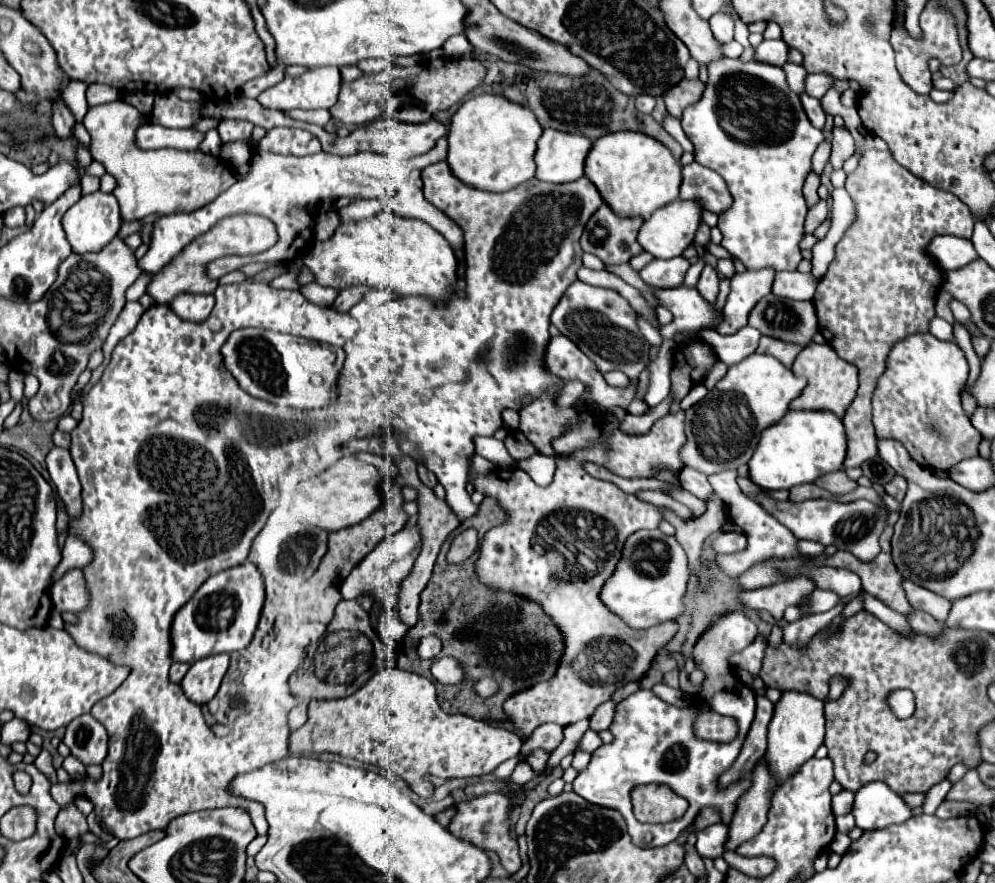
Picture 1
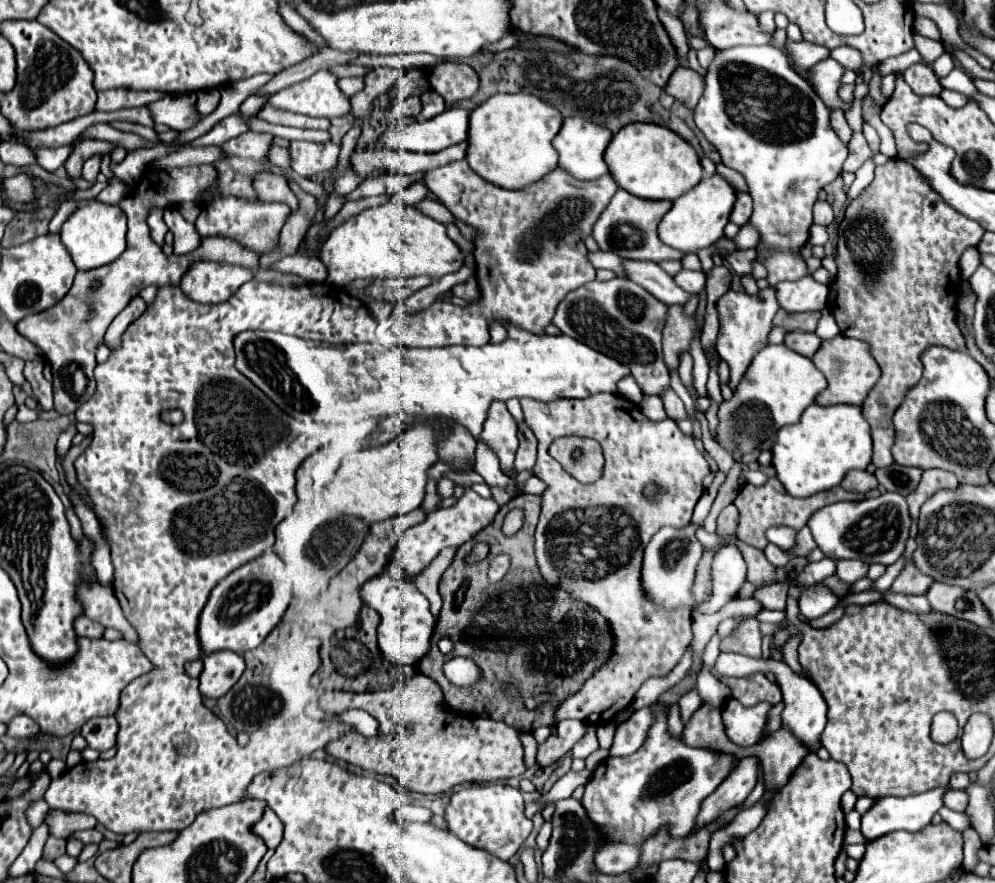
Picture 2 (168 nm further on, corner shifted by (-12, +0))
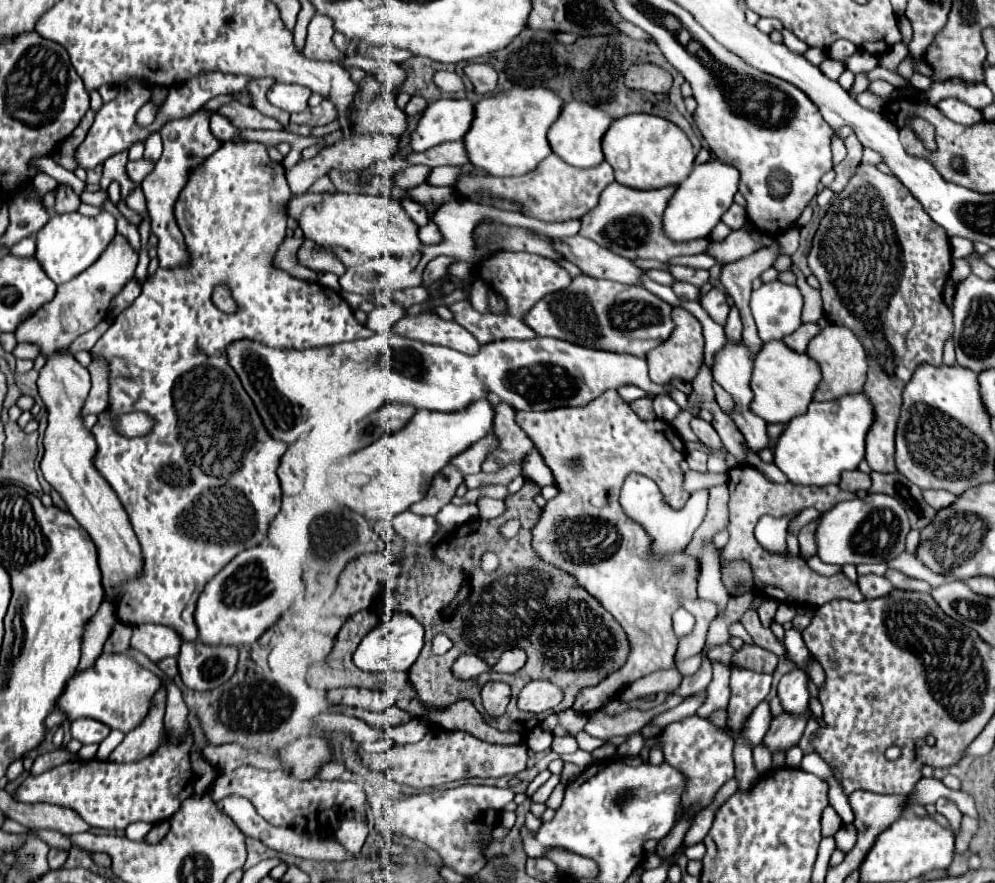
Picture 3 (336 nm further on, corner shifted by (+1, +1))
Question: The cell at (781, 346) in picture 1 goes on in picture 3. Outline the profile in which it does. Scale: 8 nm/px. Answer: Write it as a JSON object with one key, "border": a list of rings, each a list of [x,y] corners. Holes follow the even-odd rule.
{"border":[[[802,323],[794,333],[790,333],[788,337],[784,337],[782,341],[784,341],[790,349],[794,349],[794,351],[798,351],[798,353],[806,353],[808,341],[810,341],[818,331],[820,331],[818,323]]]}

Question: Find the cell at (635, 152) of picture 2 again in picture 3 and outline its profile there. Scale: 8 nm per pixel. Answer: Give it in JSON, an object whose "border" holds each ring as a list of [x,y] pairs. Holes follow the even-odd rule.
{"border":[[[626,115],[616,119],[602,141],[604,157],[612,165],[616,181],[632,189],[658,189],[680,185],[694,169],[694,147],[686,133],[672,121],[656,115]]]}

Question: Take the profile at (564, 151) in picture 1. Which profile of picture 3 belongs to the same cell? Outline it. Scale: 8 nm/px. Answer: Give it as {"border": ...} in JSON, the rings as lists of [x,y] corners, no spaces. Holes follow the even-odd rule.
{"border":[[[570,101],[570,103],[564,105],[560,119],[552,125],[552,129],[548,133],[550,147],[568,165],[582,167],[582,169],[600,165],[604,161],[602,137],[604,137],[604,133],[610,127],[612,121],[614,119],[606,111],[602,111],[600,107],[594,107],[594,105],[588,105],[588,103],[582,103],[582,101]]]}

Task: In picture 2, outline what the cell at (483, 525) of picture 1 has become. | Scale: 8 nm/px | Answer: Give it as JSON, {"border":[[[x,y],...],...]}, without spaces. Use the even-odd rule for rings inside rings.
{"border":[[[515,496],[501,506],[495,520],[485,531],[457,549],[451,566],[445,570],[439,584],[443,608],[431,636],[431,650],[417,664],[419,672],[433,678],[443,688],[445,702],[453,710],[501,720],[519,732],[533,732],[537,726],[553,724],[555,706],[567,698],[567,694],[579,690],[593,670],[603,666],[611,654],[611,632],[607,630],[607,620],[595,614],[595,610],[583,606],[583,602],[575,602],[575,598],[571,598],[567,592],[547,586],[547,582],[541,578],[533,554],[533,532],[539,510],[539,496]],[[511,508],[521,508],[525,512],[525,522],[517,534],[505,536],[501,526]],[[475,542],[487,542],[491,552],[485,560],[467,566],[463,558],[469,554]],[[497,554],[507,554],[511,558],[511,568],[501,582],[491,584],[487,578],[487,568]],[[463,580],[469,580],[469,592],[465,592],[465,598],[457,602],[457,590],[461,588]],[[439,638],[449,638],[453,642],[451,654],[443,654],[437,648]],[[453,656],[467,656],[481,668],[483,682],[479,682],[477,688],[467,690],[449,684],[441,666]],[[503,680],[517,684],[523,694],[533,698],[549,694],[551,702],[535,710],[527,710],[523,702],[509,702],[501,692]]]}

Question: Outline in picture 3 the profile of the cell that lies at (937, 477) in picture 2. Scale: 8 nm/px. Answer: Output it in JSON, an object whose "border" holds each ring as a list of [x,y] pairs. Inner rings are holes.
{"border":[[[924,491],[924,497],[926,497],[926,503],[932,505],[934,509],[944,509],[944,507],[950,507],[956,497],[952,493],[946,493],[946,491]]]}

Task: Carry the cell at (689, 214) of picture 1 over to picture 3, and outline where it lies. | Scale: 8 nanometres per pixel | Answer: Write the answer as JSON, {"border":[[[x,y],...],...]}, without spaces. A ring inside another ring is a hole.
{"border":[[[710,159],[708,163],[696,165],[696,169],[682,181],[672,195],[666,211],[664,211],[664,231],[674,241],[692,241],[708,237],[714,225],[720,221],[724,211],[734,203],[734,195],[738,191],[740,173],[736,167],[726,165],[720,159]]]}

